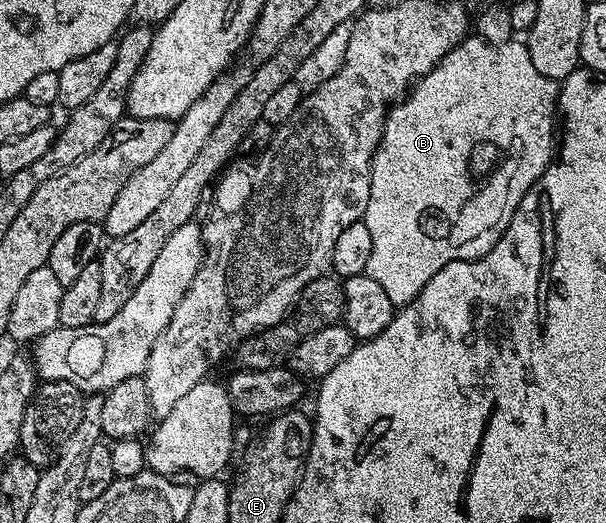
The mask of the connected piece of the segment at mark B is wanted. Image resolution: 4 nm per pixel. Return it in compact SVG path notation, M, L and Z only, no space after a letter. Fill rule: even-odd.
M476 35L466 36L427 76L417 78L409 92L390 108L385 117L381 145L375 151L371 163L371 195L367 199L363 218L367 232L371 234L371 259L367 259L365 272L371 279L375 279L375 283L379 283L379 287L383 287L387 299L391 299L395 307L416 299L419 291L431 283L431 275L447 267L447 263L473 261L476 257L487 255L487 251L499 243L503 231L507 231L507 223L511 223L511 215L515 215L523 195L527 195L529 188L536 183L539 175L543 175L555 156L555 114L559 85L547 75L539 75L535 63L531 63L528 44L524 40L517 40L510 39L502 45L491 45Z

